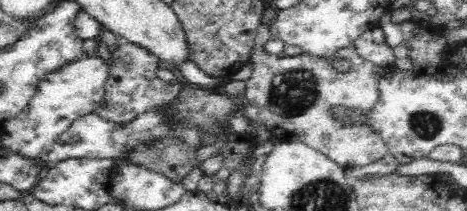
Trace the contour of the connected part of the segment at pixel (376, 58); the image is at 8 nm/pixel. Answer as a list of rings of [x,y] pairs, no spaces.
[[[380,26],[365,31],[355,42],[354,48],[365,59],[379,67],[394,65],[393,48],[385,44],[384,34]]]

